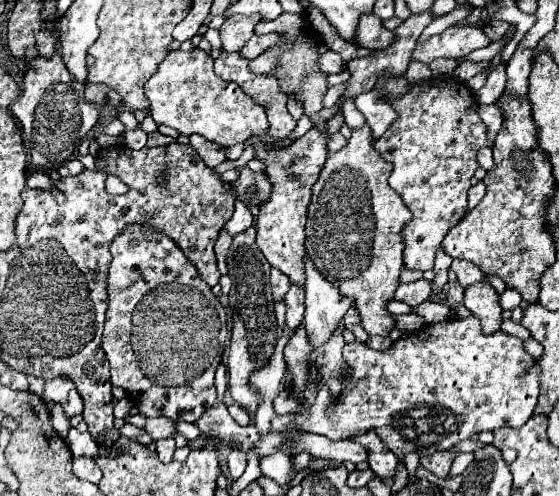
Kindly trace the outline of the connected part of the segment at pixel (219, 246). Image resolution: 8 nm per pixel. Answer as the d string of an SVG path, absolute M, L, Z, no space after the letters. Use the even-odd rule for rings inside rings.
M221 229L219 237L217 237L217 243L215 243L215 255L217 255L217 261L219 261L221 275L227 275L227 251L229 251L229 247L231 247L229 233L225 229Z

